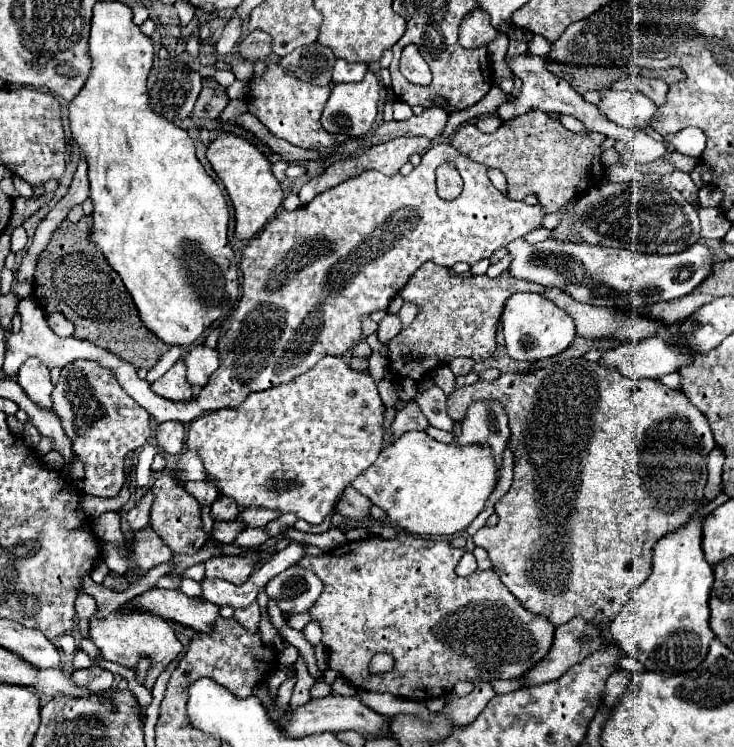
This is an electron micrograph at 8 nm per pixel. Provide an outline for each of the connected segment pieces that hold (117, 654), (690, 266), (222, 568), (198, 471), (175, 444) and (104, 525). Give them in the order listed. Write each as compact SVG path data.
M115 611L107 619L97 619L93 615L89 619L89 625L91 625L89 627L91 641L99 647L103 659L119 663L127 669L135 669L135 665L143 657L147 657L151 661L151 669L149 669L147 679L145 679L145 687L149 691L153 691L153 685L155 685L157 677L183 653L183 645L175 637L173 627L167 621L163 621L161 617L155 617L151 613L121 613L121 611Z
M515 239L507 245L513 261L511 275L527 279L543 287L559 287L577 301L603 307L647 307L661 301L671 301L691 293L701 285L713 269L715 251L705 243L697 243L687 253L671 257L627 253L625 249L603 249L589 245L557 245L557 241L541 241L535 245Z
M251 553L247 557L233 557L233 555L221 555L205 561L207 579L225 579L231 581L233 585L241 585L247 581L247 577L253 573L255 565L259 561L259 553Z
M187 451L181 456L174 475L181 481L204 481L209 478L196 451Z
M165 421L157 425L157 447L165 453L181 453L185 447L185 425L181 421Z
M115 511L99 515L93 521L93 531L103 543L115 543L119 547L125 545L125 537L121 533L121 517Z

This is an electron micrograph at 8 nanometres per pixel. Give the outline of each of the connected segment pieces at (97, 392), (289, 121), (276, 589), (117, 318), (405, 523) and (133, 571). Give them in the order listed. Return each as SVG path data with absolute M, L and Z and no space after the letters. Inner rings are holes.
M77 359L61 369L59 383L51 393L71 449L85 463L83 489L95 497L117 497L125 483L125 455L143 447L151 435L151 417L119 385L115 373L95 361Z
M269 61L263 75L253 81L249 93L245 95L249 113L255 115L275 137L289 141L295 147L301 149L313 149L319 151L323 157L329 157L337 147L335 135L327 133L321 125L321 111L325 107L325 101L329 99L331 89L305 83L297 79L289 69L283 69L279 61Z
M291 565L279 573L279 577L273 577L265 589L269 599L279 601L279 607L287 617L313 607L323 591L323 581L311 569Z
M87 215L79 223L63 221L57 227L51 241L39 255L33 295L45 317L51 313L63 313L65 319L75 325L73 337L109 349L125 363L135 365L135 369L149 369L169 349L169 345L155 339L155 335L139 321L139 313L121 277L111 269L103 253L91 243L91 227L93 217Z
M411 431L411 435L403 435L383 451L383 463L373 463L351 485L369 501L385 509L391 523L399 523L401 529L417 535L451 537L465 531L469 523L485 509L489 495L497 487L499 473L495 469L497 465L489 445L445 445L431 439L425 431Z
M151 527L149 529L140 529L133 532L134 545L133 565L127 571L127 577L143 577L149 569L167 563L171 559L171 549L163 543L163 539L159 539L159 533L155 533Z

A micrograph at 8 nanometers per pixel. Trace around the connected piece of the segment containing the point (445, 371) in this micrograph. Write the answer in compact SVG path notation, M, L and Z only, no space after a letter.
M448 365L438 367L433 374L433 379L435 385L440 387L447 396L456 390L456 377Z

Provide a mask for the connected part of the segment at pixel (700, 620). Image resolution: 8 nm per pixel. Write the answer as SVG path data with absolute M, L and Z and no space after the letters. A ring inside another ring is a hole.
M697 515L689 521L687 529L679 529L671 537L663 537L653 551L653 571L649 579L633 593L633 597L623 605L619 615L609 623L609 631L613 641L627 656L635 657L647 671L653 671L661 677L675 677L679 673L687 673L695 669L709 651L709 643L715 639L709 627L709 591L713 585L713 567L703 557L701 537L703 537L703 521Z

